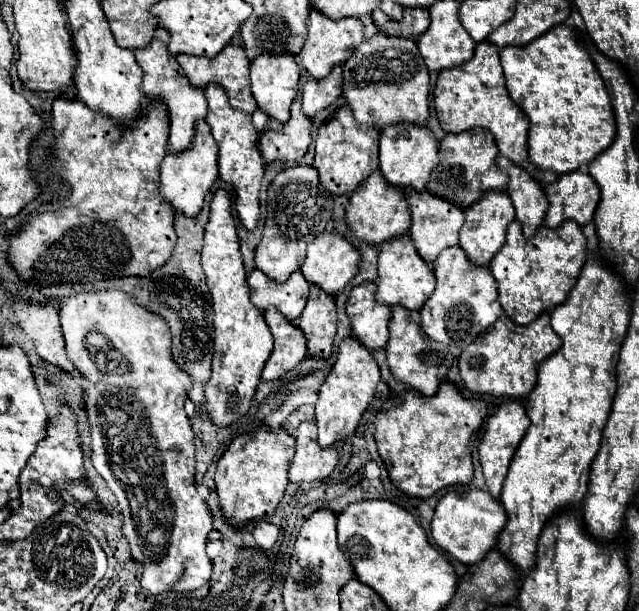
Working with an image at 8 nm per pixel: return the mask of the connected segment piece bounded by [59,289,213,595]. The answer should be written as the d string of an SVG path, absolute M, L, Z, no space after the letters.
M121 289L61 297L59 319L67 357L89 381L89 385L83 387L83 399L89 415L91 461L119 501L123 535L131 543L133 559L143 565L141 587L151 595L199 589L209 581L213 569L211 559L205 553L213 515L195 489L195 437L183 411L187 391L191 389L191 377L179 369L171 355L171 331L167 321L157 313L139 307L139 303Z

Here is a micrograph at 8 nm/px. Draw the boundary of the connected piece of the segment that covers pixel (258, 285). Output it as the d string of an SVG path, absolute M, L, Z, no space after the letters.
M253 269L253 273L249 275L249 285L253 291L251 301L257 307L267 309L269 305L275 305L291 321L295 321L305 309L311 287L311 283L303 277L301 269L291 273L285 283L271 281L263 271Z

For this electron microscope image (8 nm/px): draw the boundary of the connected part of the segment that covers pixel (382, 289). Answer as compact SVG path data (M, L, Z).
M407 233L399 237L399 241L385 241L379 249L379 277L377 277L377 301L381 305L401 305L409 311L419 311L425 299L435 289L435 275L427 261L419 261L419 253L415 253L415 245L411 245L411 237Z

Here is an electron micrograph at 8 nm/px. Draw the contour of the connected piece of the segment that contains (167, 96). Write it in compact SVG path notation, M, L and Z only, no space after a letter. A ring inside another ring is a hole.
M157 27L153 33L153 39L147 47L135 51L135 59L139 63L139 67L143 69L143 91L147 97L161 97L167 107L169 107L169 149L179 153L185 151L191 141L193 141L193 133L195 133L195 121L205 119L207 115L207 101L203 95L203 89L195 89L189 81L187 75L183 73L183 69L179 69L179 63L175 61L175 57L171 57L171 53L167 51L169 45L169 33L163 27Z

